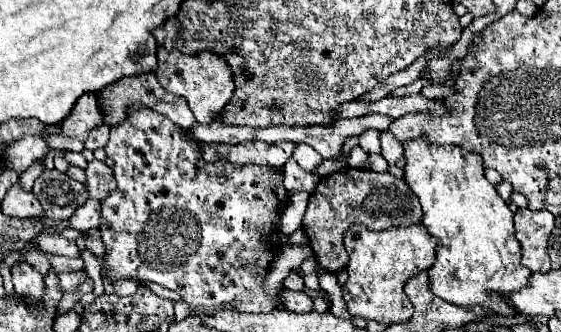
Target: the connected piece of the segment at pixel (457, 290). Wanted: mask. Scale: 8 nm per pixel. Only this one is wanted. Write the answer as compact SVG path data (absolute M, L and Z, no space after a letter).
M426 138L408 142L404 156L408 160L406 182L418 194L424 210L422 224L430 236L440 240L436 262L428 270L430 292L456 306L482 306L502 316L516 316L516 310L506 302L508 294L524 288L532 272L520 264L514 214L486 180L482 158L460 146L430 146Z

